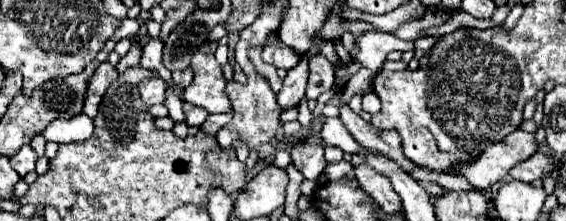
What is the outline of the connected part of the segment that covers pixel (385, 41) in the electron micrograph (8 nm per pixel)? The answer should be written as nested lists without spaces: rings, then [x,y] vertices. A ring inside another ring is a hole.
[[[372,29],[366,31],[362,35],[356,37],[356,47],[352,51],[352,59],[356,63],[360,63],[362,67],[370,69],[372,73],[378,73],[382,69],[382,63],[388,55],[388,51],[410,51],[414,49],[412,41],[402,41],[398,37],[394,37],[392,33],[380,31],[380,29]]]

